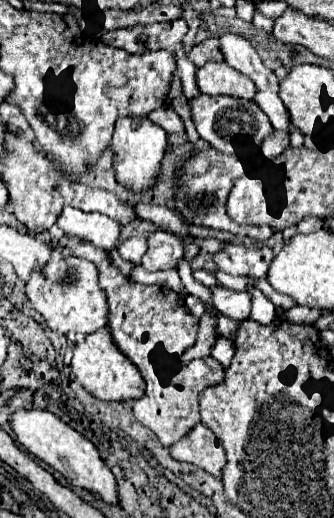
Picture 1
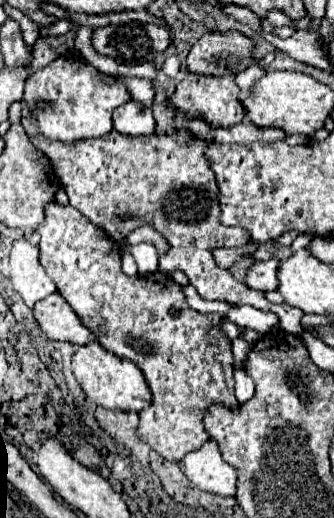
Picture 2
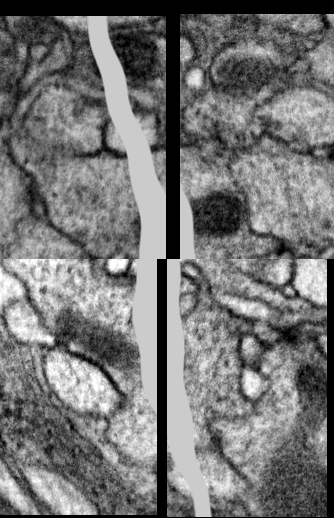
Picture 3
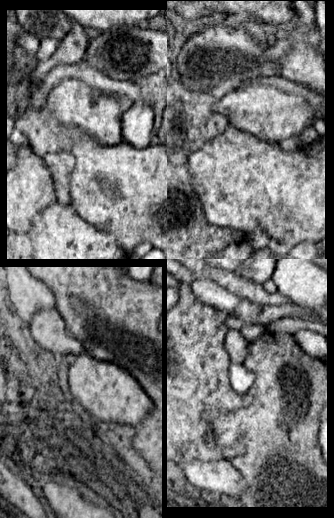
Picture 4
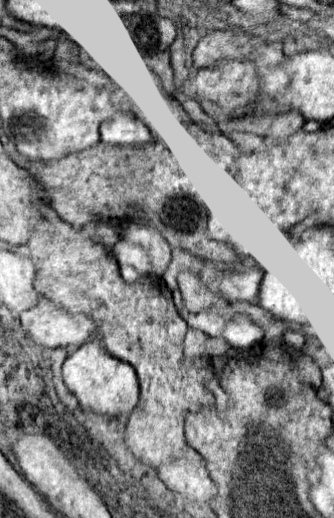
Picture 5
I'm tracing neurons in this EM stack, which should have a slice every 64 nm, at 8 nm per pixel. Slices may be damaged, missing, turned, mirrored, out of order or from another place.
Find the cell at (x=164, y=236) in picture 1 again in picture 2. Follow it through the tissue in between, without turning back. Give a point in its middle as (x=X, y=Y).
(x=145, y=234)

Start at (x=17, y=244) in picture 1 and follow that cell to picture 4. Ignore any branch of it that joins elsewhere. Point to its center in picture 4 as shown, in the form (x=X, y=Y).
(x=31, y=295)

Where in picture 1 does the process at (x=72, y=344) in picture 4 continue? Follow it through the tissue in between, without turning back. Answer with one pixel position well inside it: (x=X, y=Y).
(x=66, y=294)

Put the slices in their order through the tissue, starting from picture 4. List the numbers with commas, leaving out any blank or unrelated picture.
4, 3, 2, 5, 1

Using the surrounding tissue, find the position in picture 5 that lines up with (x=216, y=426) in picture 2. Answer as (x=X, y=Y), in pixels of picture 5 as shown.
(x=199, y=440)

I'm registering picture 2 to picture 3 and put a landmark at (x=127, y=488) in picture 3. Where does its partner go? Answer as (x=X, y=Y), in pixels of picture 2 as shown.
(x=157, y=487)

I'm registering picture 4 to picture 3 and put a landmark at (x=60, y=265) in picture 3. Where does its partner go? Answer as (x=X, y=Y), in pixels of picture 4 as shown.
(x=86, y=271)

